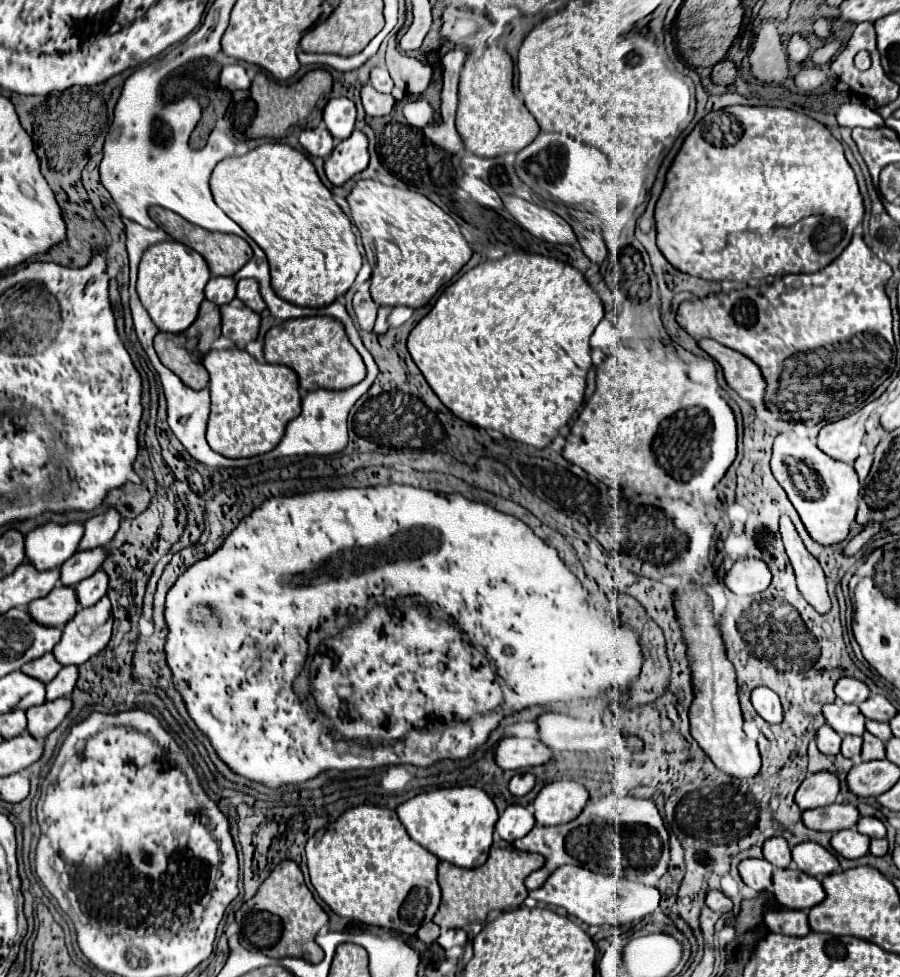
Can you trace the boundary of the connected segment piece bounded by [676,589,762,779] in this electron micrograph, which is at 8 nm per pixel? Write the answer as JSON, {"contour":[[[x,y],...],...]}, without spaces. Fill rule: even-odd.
{"contour":[[[702,589],[678,591],[676,613],[680,617],[680,627],[684,643],[688,645],[688,653],[694,657],[694,663],[690,665],[692,677],[700,687],[700,693],[694,697],[694,703],[690,707],[692,737],[720,771],[736,779],[752,779],[760,773],[762,759],[756,741],[748,739],[742,731],[744,719],[736,695],[736,673],[732,669],[732,663],[724,655],[724,645],[720,639],[720,631],[716,629],[710,599]]]}

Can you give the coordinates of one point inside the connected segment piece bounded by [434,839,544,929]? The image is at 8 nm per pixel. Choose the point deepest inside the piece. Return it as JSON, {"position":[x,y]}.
{"position":[468,895]}

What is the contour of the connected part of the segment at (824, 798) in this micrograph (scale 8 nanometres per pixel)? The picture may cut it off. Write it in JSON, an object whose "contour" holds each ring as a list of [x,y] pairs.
{"contour":[[[818,771],[806,775],[802,785],[796,791],[796,805],[800,809],[812,809],[812,807],[824,807],[834,803],[838,795],[838,777],[830,771]]]}

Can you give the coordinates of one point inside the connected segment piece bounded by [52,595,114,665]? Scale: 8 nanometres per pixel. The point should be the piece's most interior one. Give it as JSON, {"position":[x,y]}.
{"position":[88,632]}

